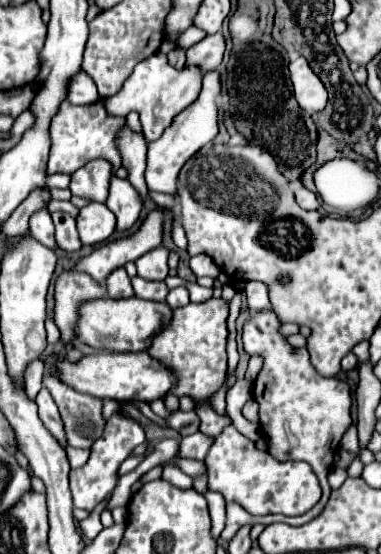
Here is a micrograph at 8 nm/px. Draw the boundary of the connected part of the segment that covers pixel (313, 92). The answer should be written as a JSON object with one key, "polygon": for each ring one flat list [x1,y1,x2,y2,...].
{"polygon":[[301,56,289,64,291,82,295,88,295,98,305,112,317,112,327,104,327,90,317,74,309,68,307,60]]}

